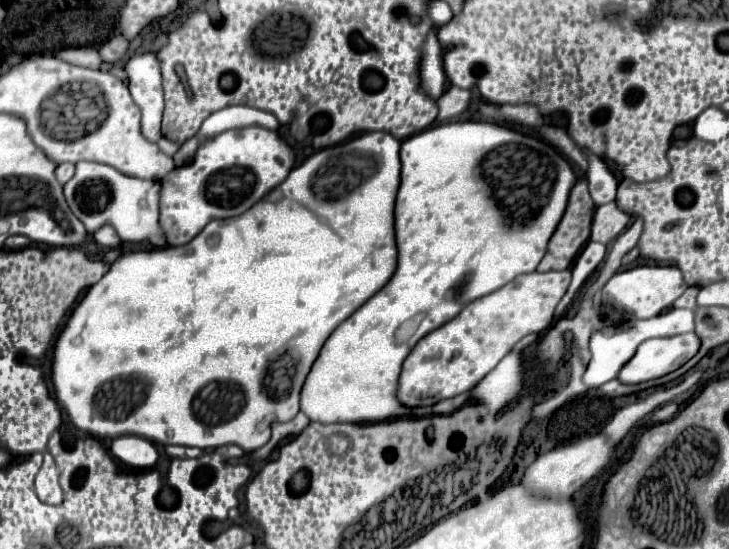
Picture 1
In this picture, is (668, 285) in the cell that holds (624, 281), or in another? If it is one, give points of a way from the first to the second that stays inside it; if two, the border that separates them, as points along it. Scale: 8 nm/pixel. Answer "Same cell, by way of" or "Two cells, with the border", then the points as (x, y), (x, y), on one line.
Same cell, by way of (646, 286)

